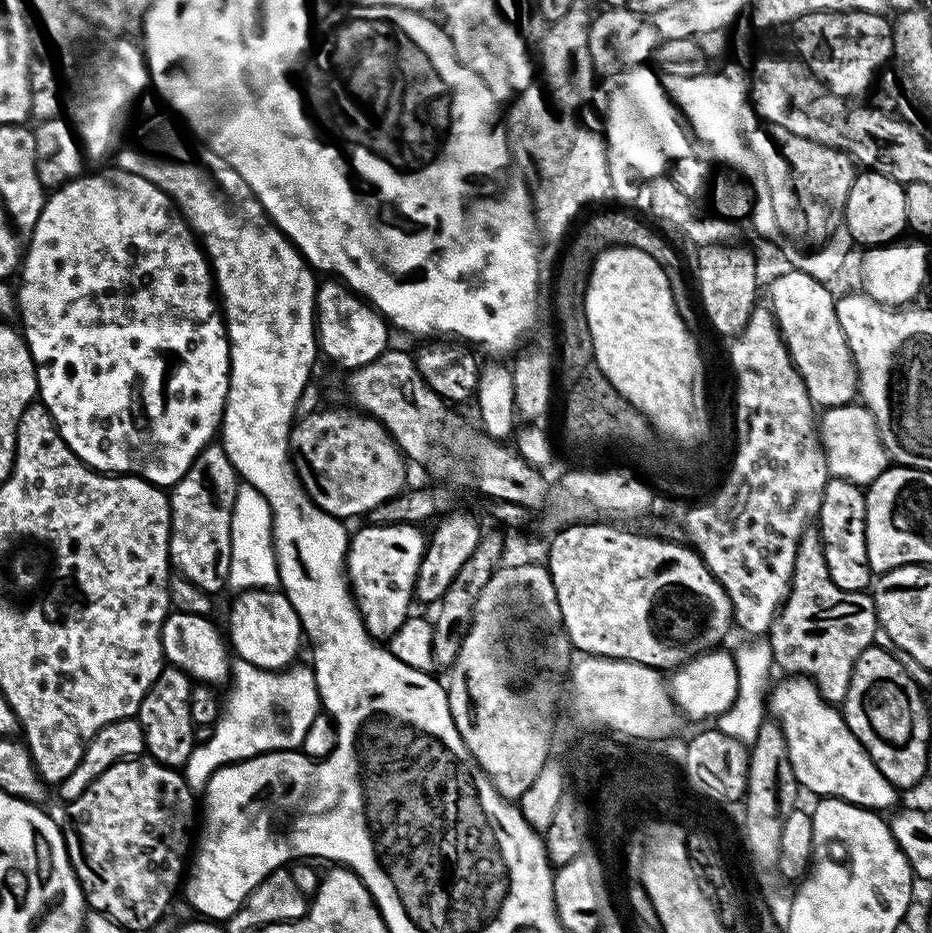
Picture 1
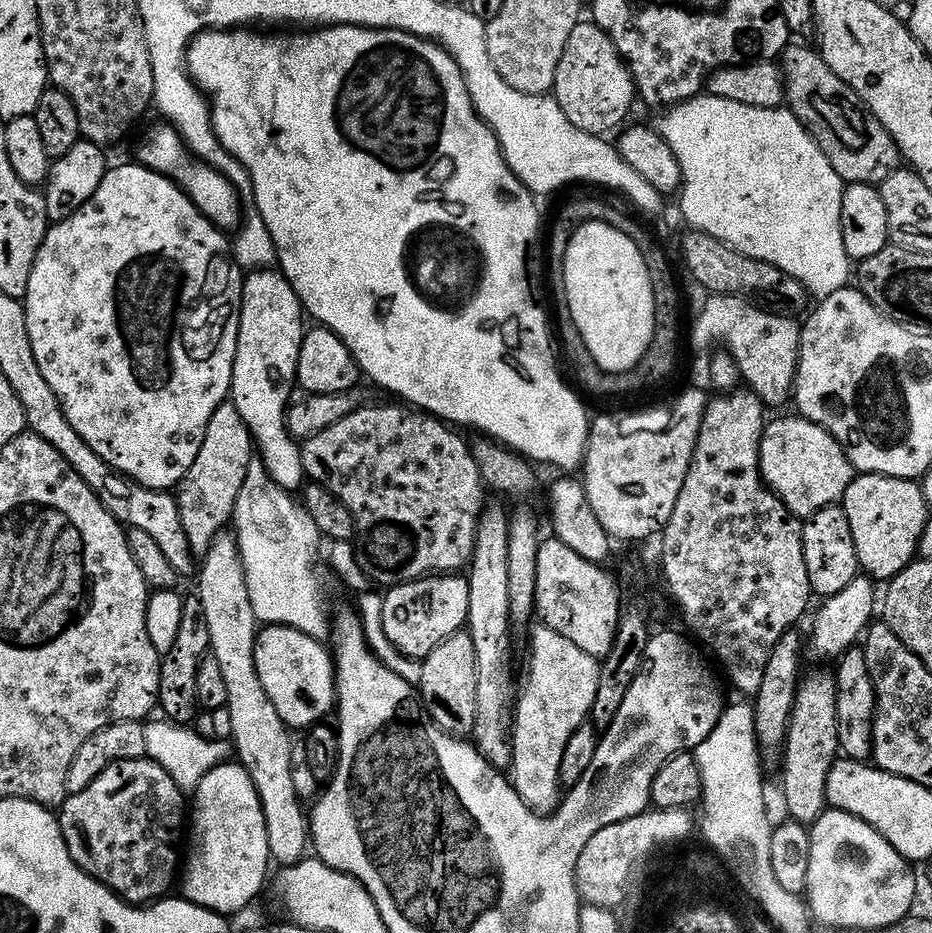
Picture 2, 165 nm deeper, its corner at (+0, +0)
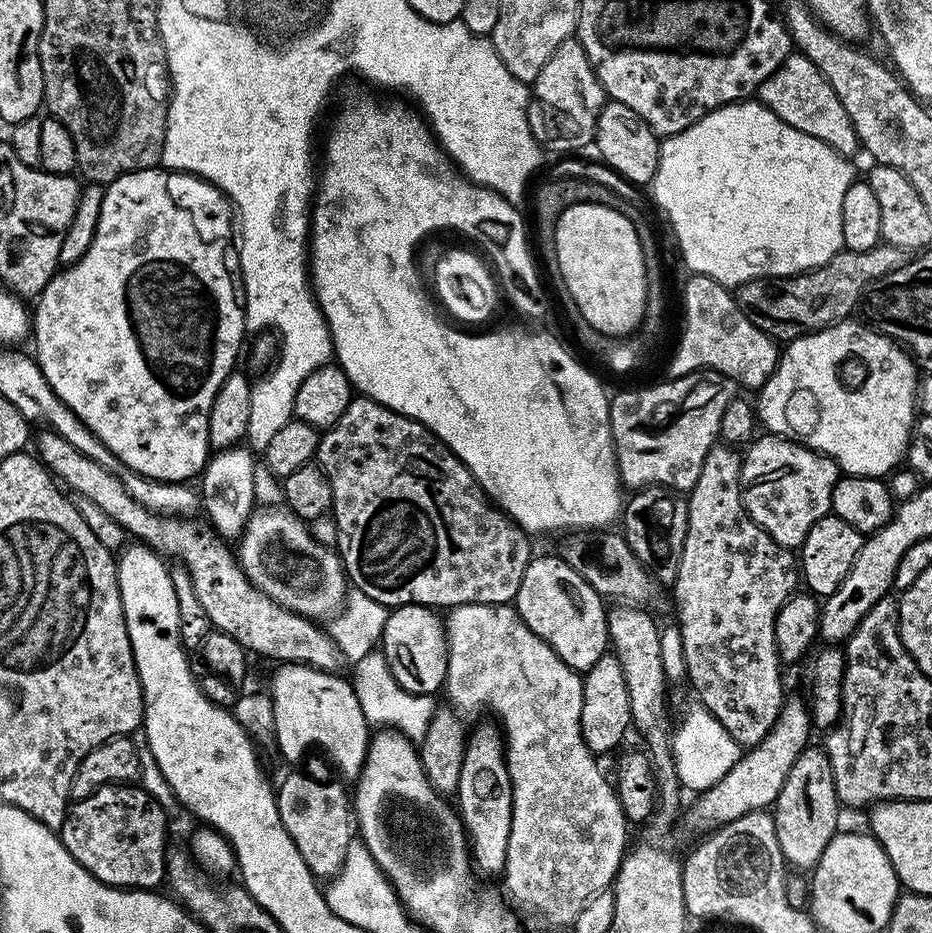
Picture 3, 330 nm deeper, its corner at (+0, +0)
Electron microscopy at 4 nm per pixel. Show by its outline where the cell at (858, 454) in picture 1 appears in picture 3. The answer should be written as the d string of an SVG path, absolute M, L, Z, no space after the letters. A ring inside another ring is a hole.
M757 435L747 445L748 453L743 453L738 469L740 500L748 512L748 519L766 530L766 534L783 548L796 550L810 526L818 522L818 518L829 515L838 469L823 452L815 452L782 436L763 435Z

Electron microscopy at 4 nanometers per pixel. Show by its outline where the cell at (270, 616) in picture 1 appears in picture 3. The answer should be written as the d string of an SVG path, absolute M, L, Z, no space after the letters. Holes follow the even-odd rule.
M284 662L272 676L270 697L273 704L276 746L279 755L288 760L300 760L311 748L321 748L332 759L332 764L344 776L355 777L364 759L366 745L370 739L370 725L363 716L355 690L347 679L339 680L339 675L309 668L307 664Z

